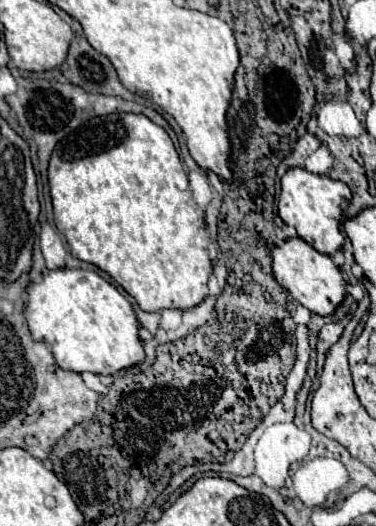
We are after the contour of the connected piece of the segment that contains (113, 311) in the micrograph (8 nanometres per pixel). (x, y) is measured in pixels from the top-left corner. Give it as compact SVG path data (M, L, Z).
M61 267L47 271L41 281L29 283L25 319L31 337L47 343L61 369L113 375L145 359L139 341L139 321L131 303L95 271Z

